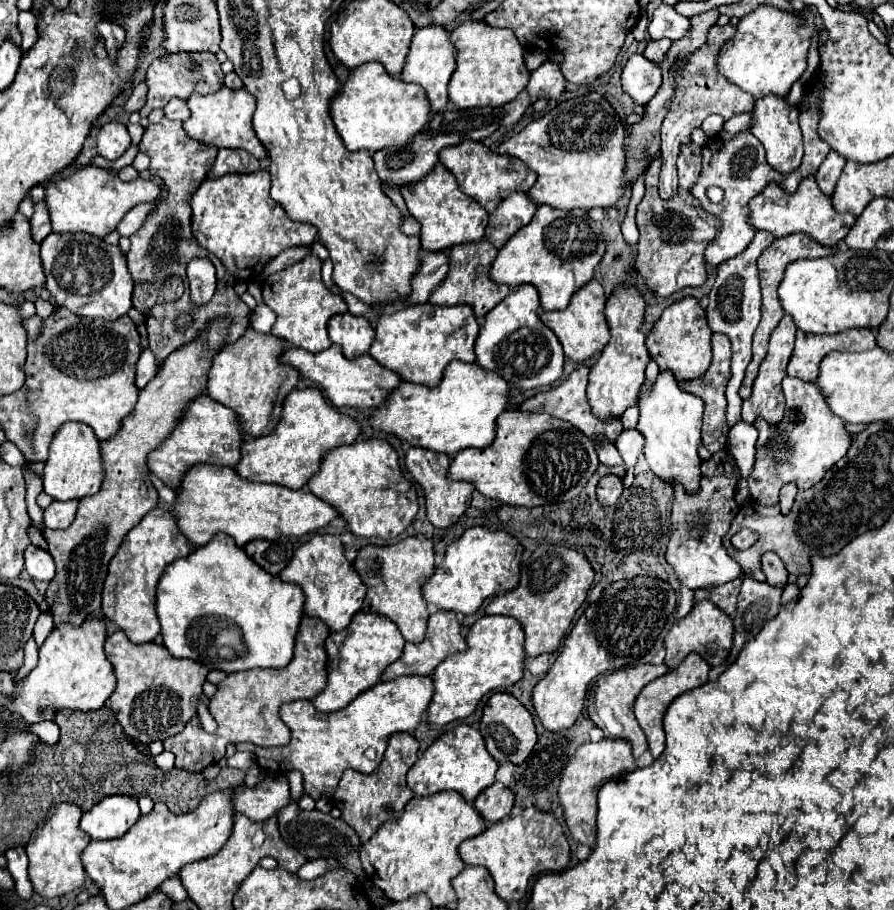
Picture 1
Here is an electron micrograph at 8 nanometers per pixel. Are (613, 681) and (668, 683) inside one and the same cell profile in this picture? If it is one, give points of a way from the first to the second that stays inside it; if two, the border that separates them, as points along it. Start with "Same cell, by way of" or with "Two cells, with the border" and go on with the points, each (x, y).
Two cells, with the border (648, 749), (647, 737), (643, 730), (641, 730), (634, 713), (634, 703), (639, 692), (649, 682), (660, 678), (663, 674), (669, 672), (670, 669)

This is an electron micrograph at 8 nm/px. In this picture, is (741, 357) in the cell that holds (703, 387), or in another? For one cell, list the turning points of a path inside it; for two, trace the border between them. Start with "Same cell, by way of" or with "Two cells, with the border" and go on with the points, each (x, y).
Two cells, with the border (712, 333), (724, 334), (726, 337), (729, 337), (731, 343), (731, 377), (725, 392), (727, 401), (725, 416), (728, 427), (731, 428)

